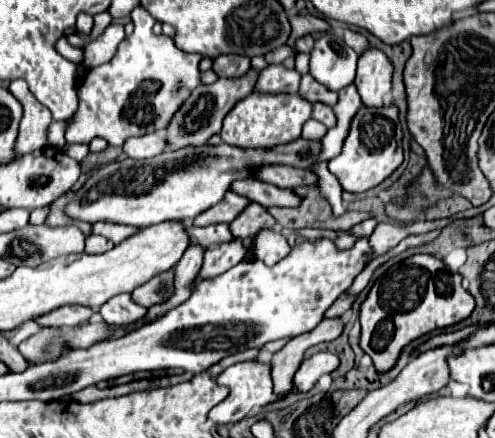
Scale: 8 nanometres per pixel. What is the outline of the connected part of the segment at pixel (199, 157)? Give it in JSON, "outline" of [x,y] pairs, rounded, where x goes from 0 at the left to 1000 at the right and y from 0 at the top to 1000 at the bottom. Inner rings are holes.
{"outline":[[[600,317],[552,340],[483,340],[459,326],[438,336],[374,336],[362,345],[329,345],[305,363],[244,363],[200,381],[131,468],[131,491],[168,509],[220,505],[269,518],[305,518],[329,505],[386,505],[426,468],[442,463],[467,432],[475,409],[507,404],[507,386],[535,372],[568,372],[620,386],[648,345],[644,322]]]}

